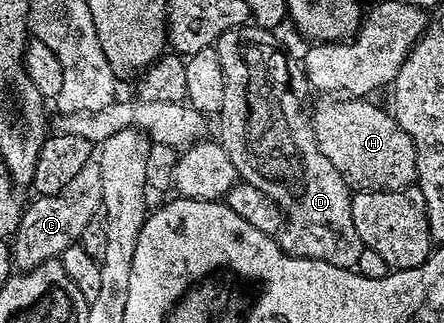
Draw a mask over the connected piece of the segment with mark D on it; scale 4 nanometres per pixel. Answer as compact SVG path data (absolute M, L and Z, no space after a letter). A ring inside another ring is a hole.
M247 24L232 28L218 37L216 49L224 72L224 104L216 115L217 141L224 152L228 152L228 160L232 160L232 168L236 168L241 181L252 184L252 188L260 192L266 188L265 192L276 196L283 216L276 241L287 256L320 260L330 267L354 270L364 255L364 247L360 232L356 232L356 224L352 224L351 187L346 185L344 176L332 168L328 156L320 152L311 119L298 111L298 98L290 87L290 62L274 36L257 24Z

